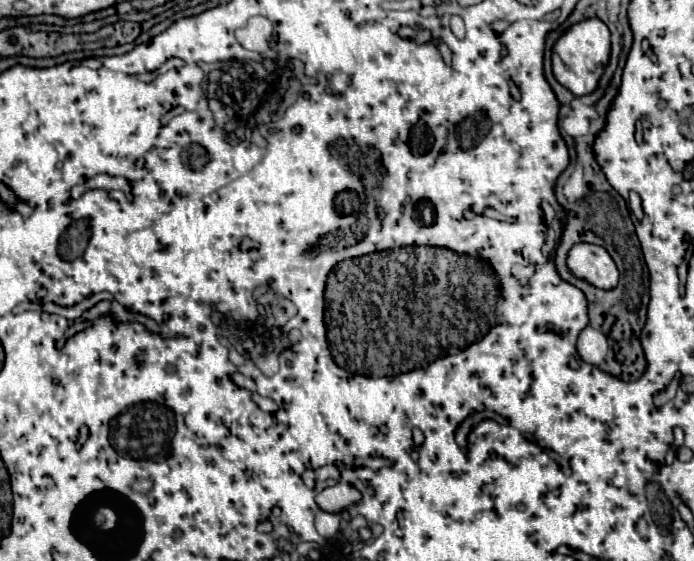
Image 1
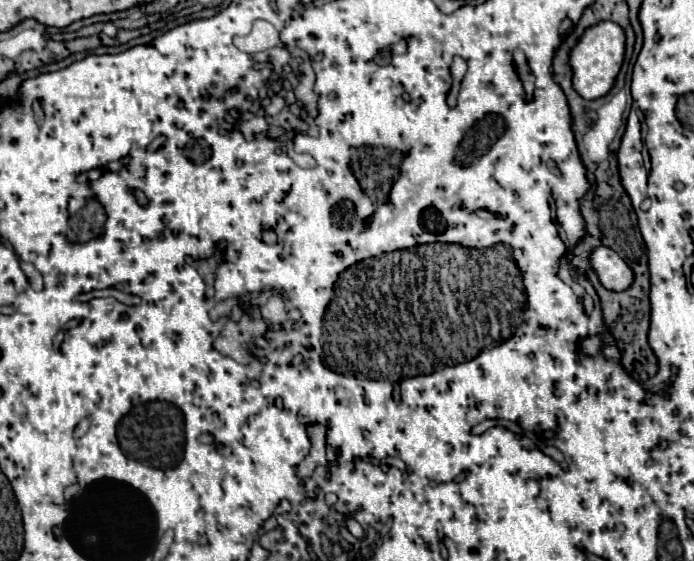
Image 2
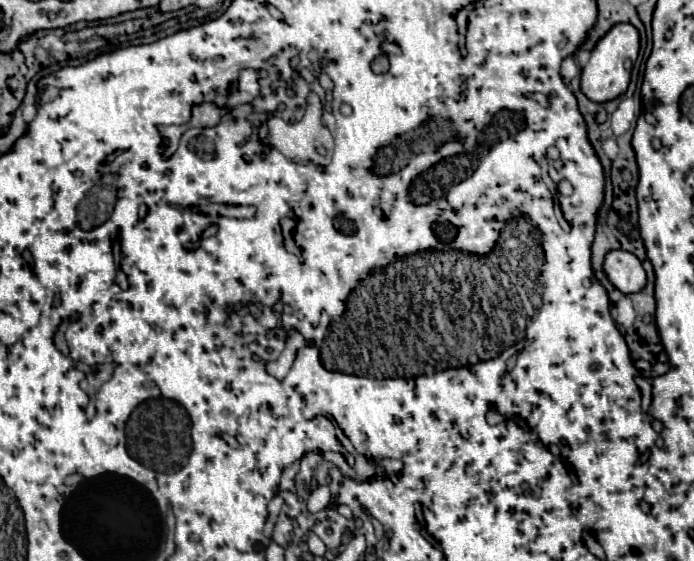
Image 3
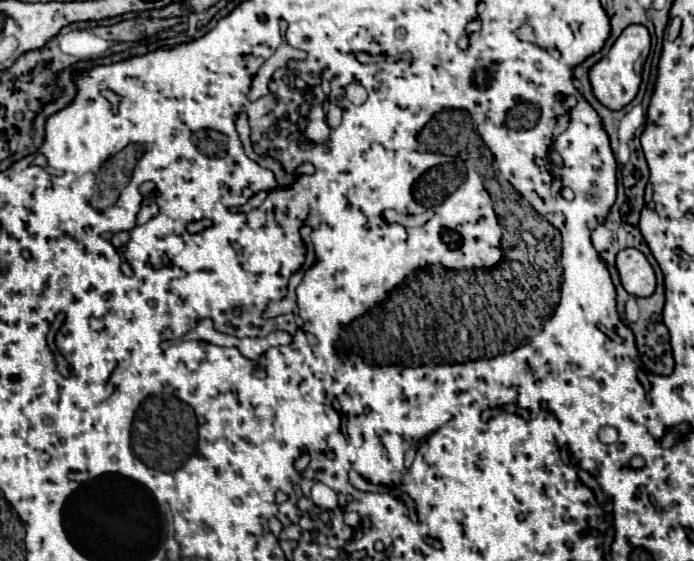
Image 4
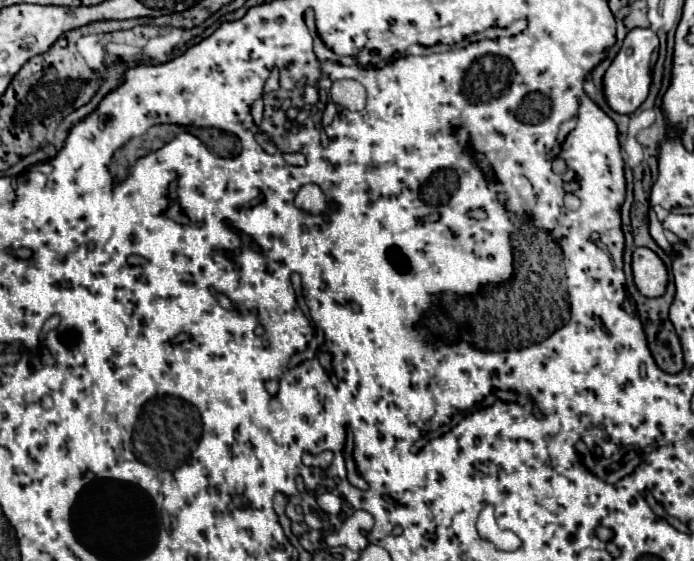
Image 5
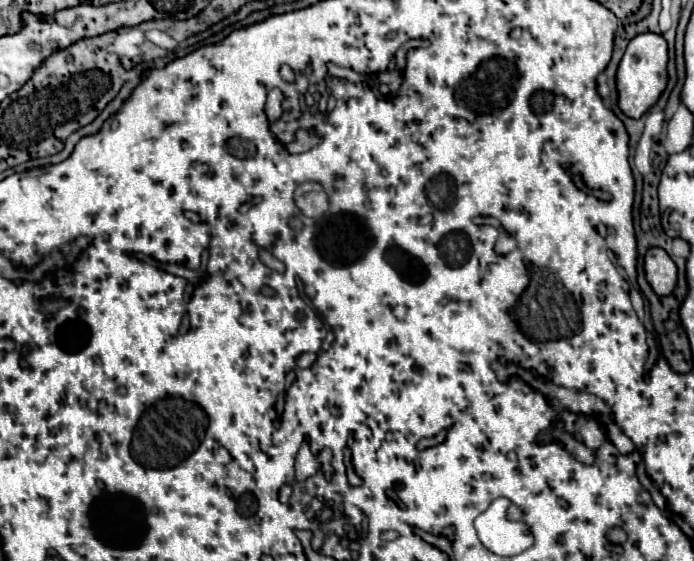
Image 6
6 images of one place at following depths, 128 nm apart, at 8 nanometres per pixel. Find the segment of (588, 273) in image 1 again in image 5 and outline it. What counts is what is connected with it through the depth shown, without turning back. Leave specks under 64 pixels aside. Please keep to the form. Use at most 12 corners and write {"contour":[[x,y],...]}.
{"contour":[[650,248],[634,250],[634,282],[644,296],[666,292],[668,268]]}

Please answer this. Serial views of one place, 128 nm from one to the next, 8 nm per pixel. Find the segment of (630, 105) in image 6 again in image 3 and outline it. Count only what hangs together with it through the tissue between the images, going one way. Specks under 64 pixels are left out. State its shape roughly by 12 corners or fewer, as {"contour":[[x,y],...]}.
{"contour":[[616,24],[582,68],[592,102],[622,96],[626,60],[640,52],[632,24]]}

